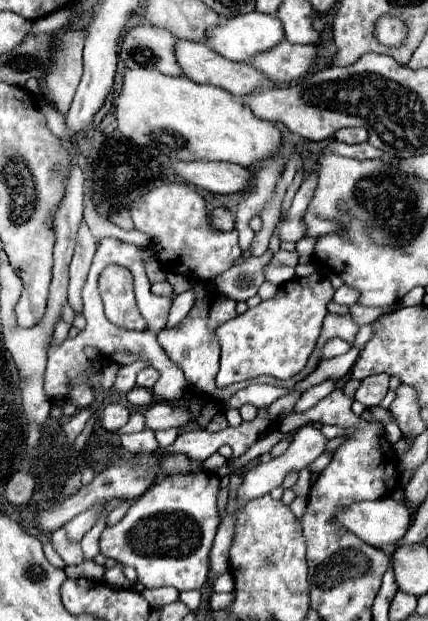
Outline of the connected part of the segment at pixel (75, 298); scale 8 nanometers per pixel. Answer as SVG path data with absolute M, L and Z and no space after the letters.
M81 222L81 228L77 232L77 246L75 254L69 266L69 306L75 310L75 314L83 312L83 300L81 290L87 282L87 272L91 266L91 260L97 250L97 240L91 236L85 222Z

